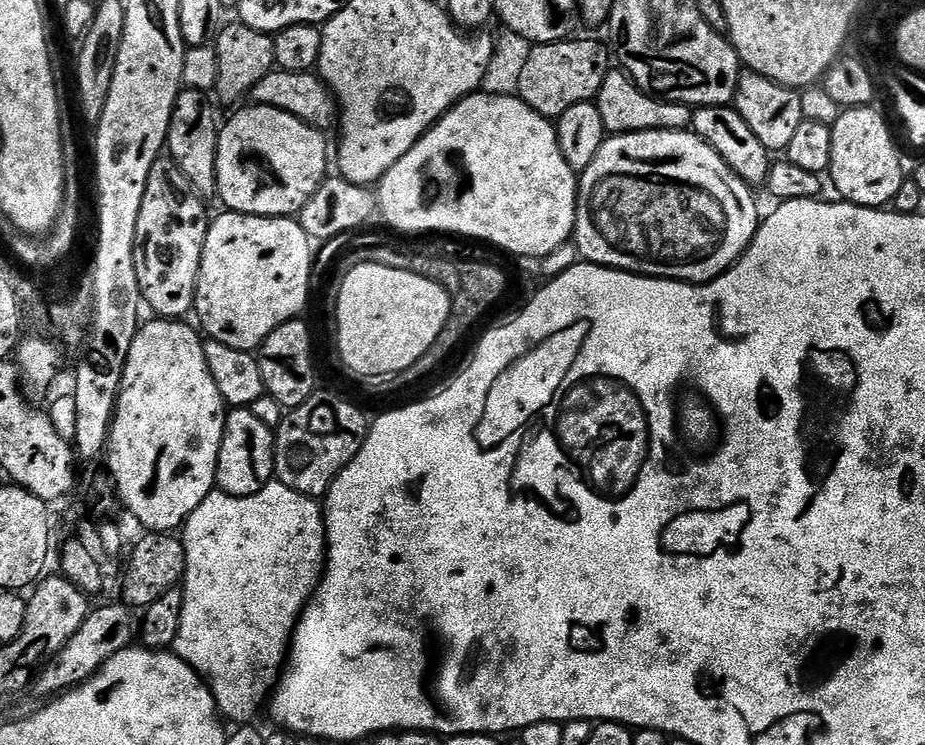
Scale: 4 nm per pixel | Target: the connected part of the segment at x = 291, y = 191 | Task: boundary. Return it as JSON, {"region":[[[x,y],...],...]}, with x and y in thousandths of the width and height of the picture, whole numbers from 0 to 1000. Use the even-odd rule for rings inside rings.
{"region":[[[278,138],[269,144],[241,162],[237,173],[234,263],[249,285],[319,291],[356,235],[351,179],[305,146]]]}

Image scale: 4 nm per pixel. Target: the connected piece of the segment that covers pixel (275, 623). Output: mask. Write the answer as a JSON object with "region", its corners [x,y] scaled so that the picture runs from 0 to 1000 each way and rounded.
{"region":[[[293,643],[290,651],[279,663],[274,666],[250,666],[237,658],[230,658],[205,690],[205,695],[198,705],[197,723],[199,726],[199,742],[201,744],[201,760],[197,780],[197,819],[195,820],[195,848],[190,852],[188,874],[211,899],[216,911],[225,919],[229,936],[234,944],[235,957],[243,968],[268,969],[272,960],[281,950],[281,937],[285,929],[281,925],[281,911],[290,895],[302,898],[309,886],[309,871],[316,863],[316,847],[320,843],[320,834],[324,830],[334,800],[342,791],[347,773],[350,772],[350,754],[352,750],[352,721],[350,718],[350,683],[345,670],[326,663],[314,652],[309,652],[301,643]]]}

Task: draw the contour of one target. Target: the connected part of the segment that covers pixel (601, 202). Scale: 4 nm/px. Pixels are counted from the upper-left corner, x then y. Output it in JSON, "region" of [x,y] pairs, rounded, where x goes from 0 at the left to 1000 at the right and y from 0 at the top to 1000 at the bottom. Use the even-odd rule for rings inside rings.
{"region":[[[703,174],[702,177],[672,177],[662,180],[654,187],[652,196],[646,201],[642,217],[632,226],[625,236],[623,254],[623,309],[621,329],[627,337],[628,350],[646,354],[650,360],[665,360],[672,365],[681,365],[690,370],[704,370],[710,376],[733,376],[746,381],[764,381],[768,376],[787,364],[805,338],[810,328],[817,318],[817,311],[824,299],[824,285],[817,281],[817,268],[813,264],[814,254],[785,217],[774,203],[762,191],[758,183],[747,174]]]}

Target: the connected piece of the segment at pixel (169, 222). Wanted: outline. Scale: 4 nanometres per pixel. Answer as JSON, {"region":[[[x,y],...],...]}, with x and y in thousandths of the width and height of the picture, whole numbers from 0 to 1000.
{"region":[[[184,212],[166,217],[162,239],[158,244],[158,260],[154,266],[154,282],[149,282],[149,306],[145,314],[145,362],[155,407],[165,413],[168,423],[184,430],[195,430],[209,417],[212,405],[212,380],[218,352],[218,330],[227,299],[227,289],[221,281],[222,270],[201,244],[197,228]]]}

